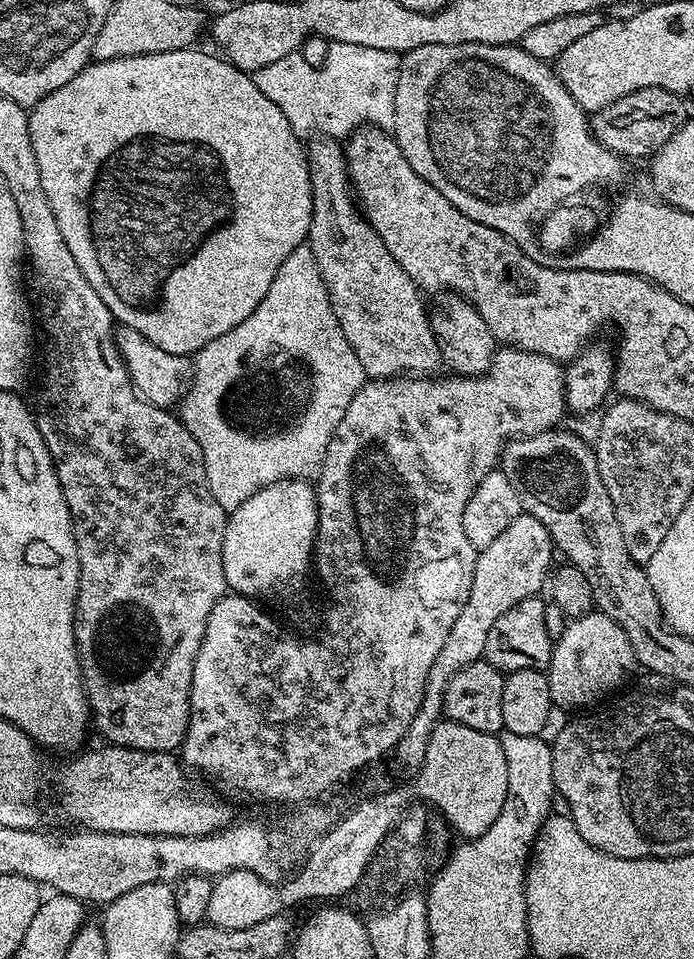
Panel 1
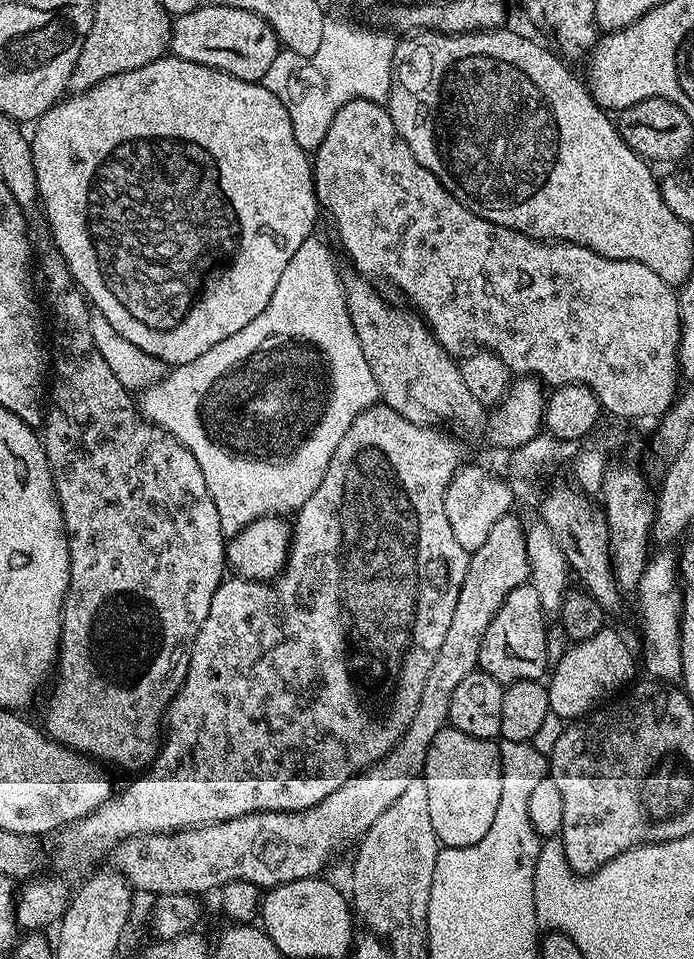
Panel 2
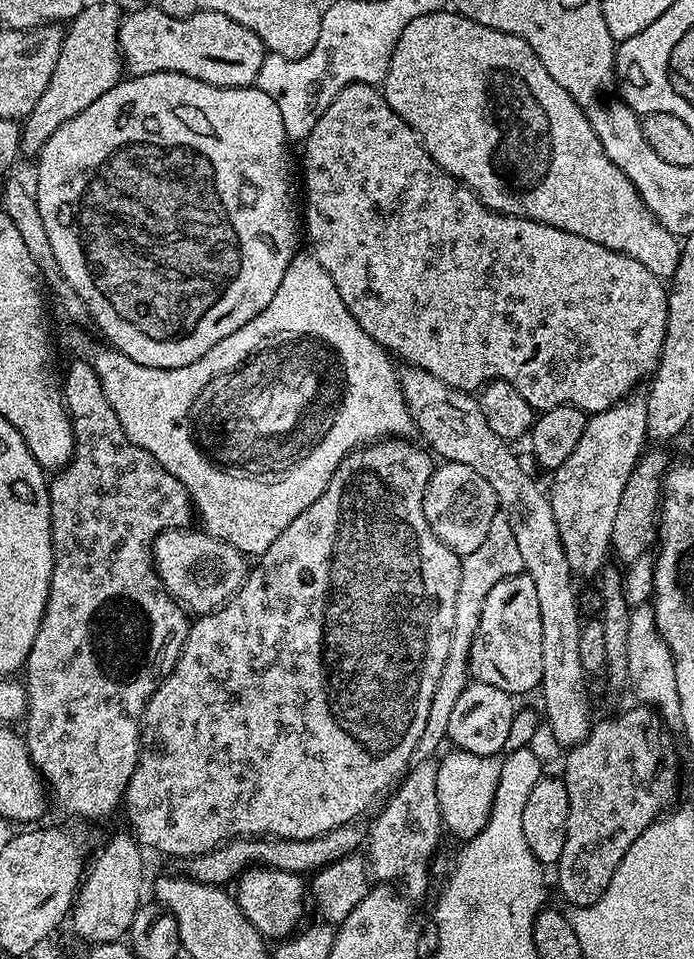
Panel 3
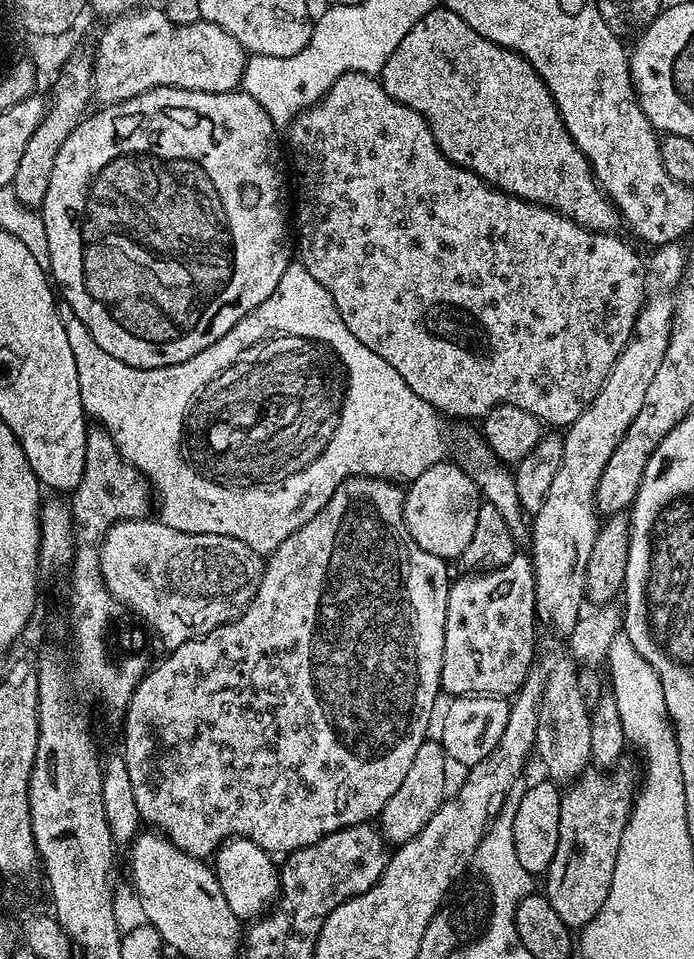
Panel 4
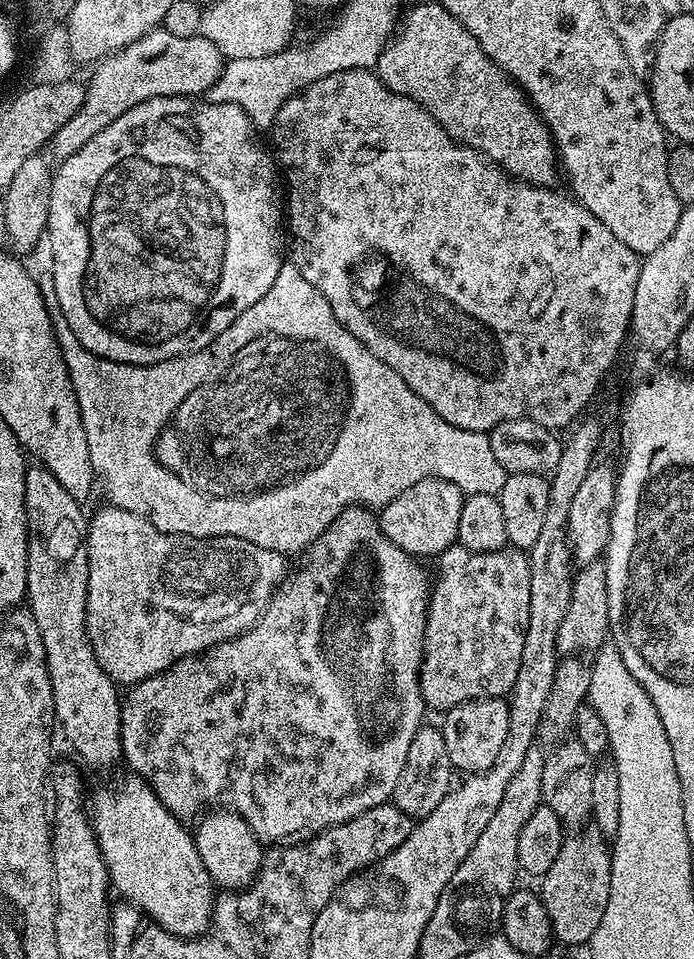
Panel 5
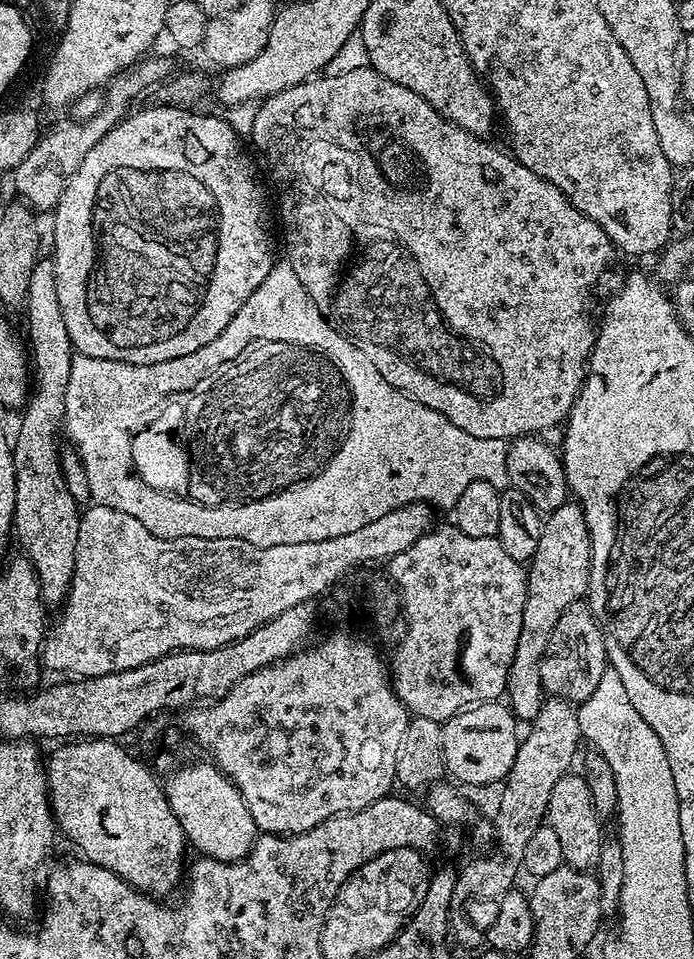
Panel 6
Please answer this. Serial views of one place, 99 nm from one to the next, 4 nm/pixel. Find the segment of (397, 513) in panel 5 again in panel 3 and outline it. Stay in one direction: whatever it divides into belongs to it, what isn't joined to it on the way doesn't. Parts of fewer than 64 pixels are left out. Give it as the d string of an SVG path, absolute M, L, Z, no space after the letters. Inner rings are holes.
M444 462L433 467L432 477L424 491L426 522L428 529L443 544L450 546L450 550L454 550L457 556L463 558L474 554L474 550L478 550L480 543L486 539L486 533L490 530L490 522L494 522L494 514L497 510L498 505L494 490L490 486L490 482L486 482L486 478L482 478L482 474L470 470L470 466L462 466L458 462Z

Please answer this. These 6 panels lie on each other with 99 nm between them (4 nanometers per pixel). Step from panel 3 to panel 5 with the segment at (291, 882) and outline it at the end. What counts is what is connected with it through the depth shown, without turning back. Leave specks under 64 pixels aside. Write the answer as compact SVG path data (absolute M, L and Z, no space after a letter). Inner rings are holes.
M212 810L196 826L194 839L198 846L198 854L202 858L202 866L206 866L212 883L217 889L243 890L255 881L266 852L259 838L241 816L233 812Z

